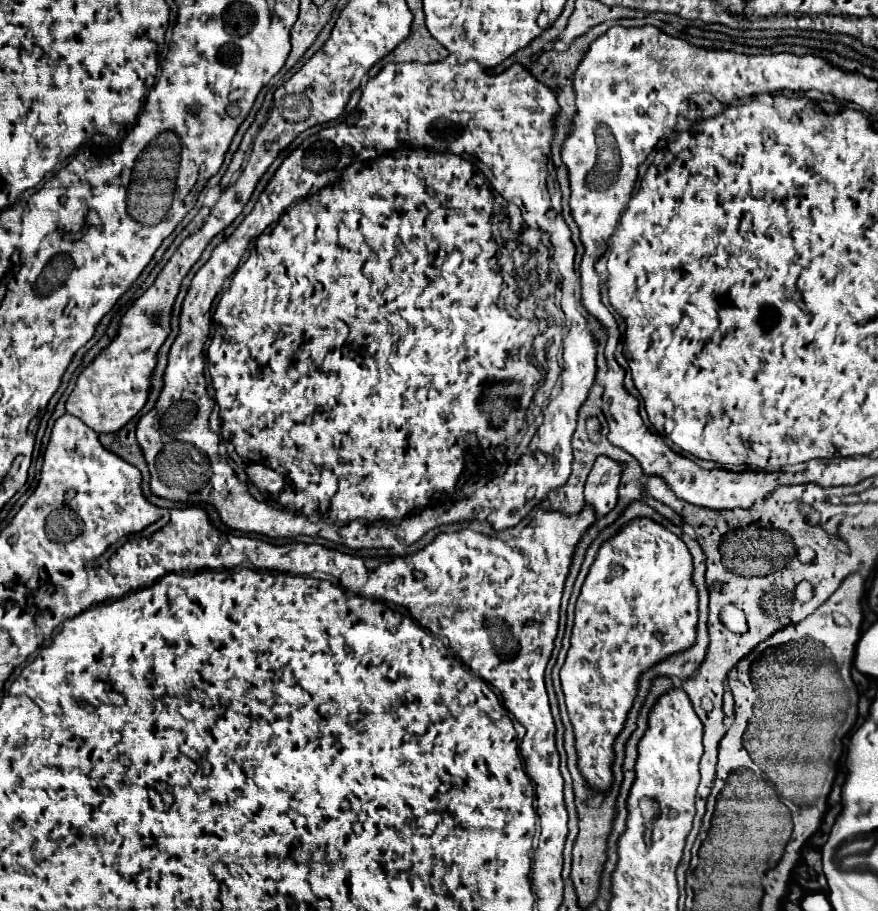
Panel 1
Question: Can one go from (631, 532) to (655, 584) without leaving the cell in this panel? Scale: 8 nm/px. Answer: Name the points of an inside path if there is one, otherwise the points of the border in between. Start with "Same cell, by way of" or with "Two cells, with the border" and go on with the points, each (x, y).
Same cell, by way of (650, 565)

